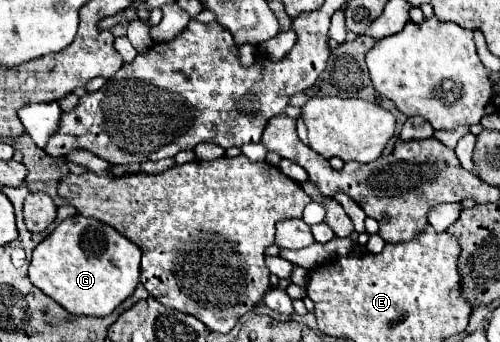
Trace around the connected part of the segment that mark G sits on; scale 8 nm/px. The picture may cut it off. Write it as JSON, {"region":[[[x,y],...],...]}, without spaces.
{"region":[[[74,215],[36,245],[28,279],[68,313],[104,317],[128,299],[140,283],[140,249],[106,223]]]}

